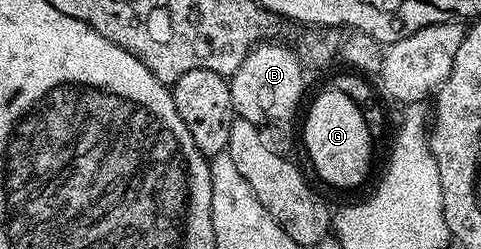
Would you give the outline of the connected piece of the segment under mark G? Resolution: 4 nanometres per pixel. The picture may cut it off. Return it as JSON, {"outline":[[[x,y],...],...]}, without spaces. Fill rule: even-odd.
{"outline":[[[331,87],[325,88],[325,93],[320,93],[312,101],[308,114],[304,117],[304,149],[316,168],[316,173],[328,185],[336,189],[352,189],[360,185],[368,177],[372,169],[372,132],[366,127],[366,119],[362,119],[362,111],[350,99],[350,95],[342,95],[342,91]]]}

